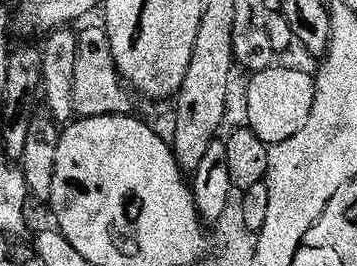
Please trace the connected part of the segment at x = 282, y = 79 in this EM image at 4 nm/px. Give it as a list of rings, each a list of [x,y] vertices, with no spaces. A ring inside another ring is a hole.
[[[273,66],[251,75],[246,92],[247,127],[266,145],[278,145],[296,136],[308,124],[315,104],[315,77],[296,68]]]

